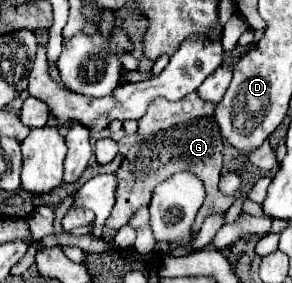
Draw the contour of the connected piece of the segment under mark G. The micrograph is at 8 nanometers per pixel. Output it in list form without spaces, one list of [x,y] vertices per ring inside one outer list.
[[[198,117],[198,119],[192,119],[188,123],[158,131],[150,139],[144,139],[144,141],[132,145],[128,155],[122,159],[122,165],[114,173],[116,179],[118,179],[116,203],[112,207],[110,217],[104,223],[104,229],[118,231],[124,225],[128,225],[128,221],[132,219],[132,215],[136,215],[140,211],[140,207],[150,205],[154,187],[160,185],[162,181],[166,181],[168,177],[172,177],[174,173],[180,173],[180,171],[188,171],[188,173],[196,175],[206,187],[206,199],[204,199],[204,205],[198,211],[196,229],[200,229],[200,223],[206,217],[222,215],[234,205],[236,199],[224,197],[224,195],[220,195],[220,191],[216,191],[218,177],[222,173],[222,137],[220,137],[220,129],[218,129],[214,117]]]

